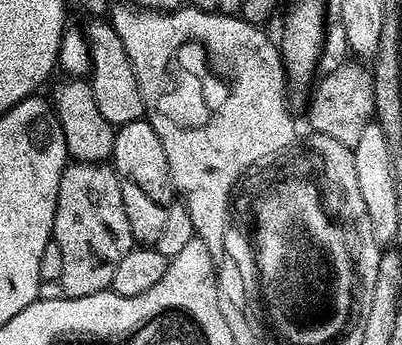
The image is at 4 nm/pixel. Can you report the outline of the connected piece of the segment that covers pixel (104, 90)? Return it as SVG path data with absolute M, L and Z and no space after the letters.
M109 20L91 21L94 22L84 29L86 39L90 42L88 80L96 95L96 107L100 107L100 115L104 115L104 119L108 119L108 123L115 127L143 120L146 112L144 99L140 95L140 87L136 83L136 71L132 71L128 51L124 51L124 43L120 43L120 35L116 35Z

